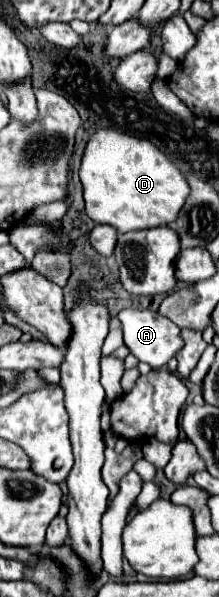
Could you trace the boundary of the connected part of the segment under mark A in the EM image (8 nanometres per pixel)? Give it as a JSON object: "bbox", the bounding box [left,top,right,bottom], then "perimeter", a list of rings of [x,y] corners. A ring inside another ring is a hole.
{"bbox":[117,308,183,368],"perimeter":[[[125,308],[117,314],[121,322],[121,332],[123,332],[123,342],[129,348],[129,352],[139,360],[149,364],[151,368],[163,368],[167,362],[175,356],[175,352],[183,346],[181,340],[181,330],[171,324],[171,320],[159,316],[157,312],[151,310],[137,310],[137,308]]]}

